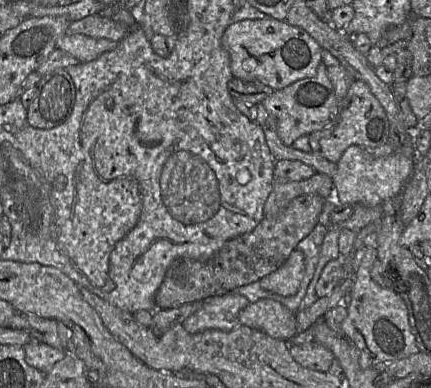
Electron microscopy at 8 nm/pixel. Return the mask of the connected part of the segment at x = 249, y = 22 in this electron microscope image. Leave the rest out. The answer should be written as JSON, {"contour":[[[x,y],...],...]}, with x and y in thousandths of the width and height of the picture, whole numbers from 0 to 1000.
{"contour":[[[633,44],[568,49],[536,62],[515,93],[515,113],[534,142],[543,198],[571,211],[606,211],[636,232],[733,193],[747,160],[747,124],[705,75]]]}

